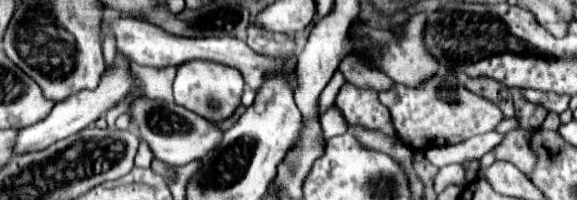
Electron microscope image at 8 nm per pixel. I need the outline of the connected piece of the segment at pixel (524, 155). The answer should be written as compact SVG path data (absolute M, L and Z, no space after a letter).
M523 130L507 132L505 140L495 148L495 154L497 154L497 160L507 160L515 164L525 176L529 176L537 164L537 156L535 152L531 152L529 144L525 144L523 134L525 134Z

